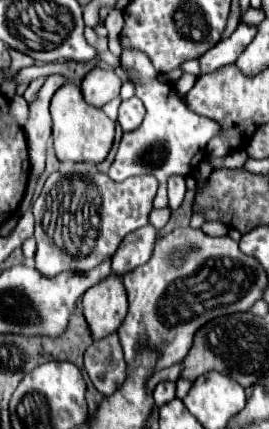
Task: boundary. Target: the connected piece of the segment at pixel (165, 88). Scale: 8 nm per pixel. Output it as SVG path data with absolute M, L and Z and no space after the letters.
M123 49L121 53L121 63L123 67L131 67L139 71L139 83L137 83L137 97L143 101L147 115L141 123L141 127L137 127L135 131L123 133L119 147L117 147L117 155L115 161L109 167L109 177L115 181L123 181L127 177L133 175L153 175L159 181L159 189L157 189L157 197L153 201L153 207L167 207L167 179L171 175L190 175L195 171L197 165L205 159L207 141L211 137L215 137L219 133L219 125L207 117L201 117L197 113L193 113L187 103L185 103L185 95L181 95L171 83L159 83L155 77L155 69L153 63L149 61L149 57L145 57L145 53L141 53L139 49Z

